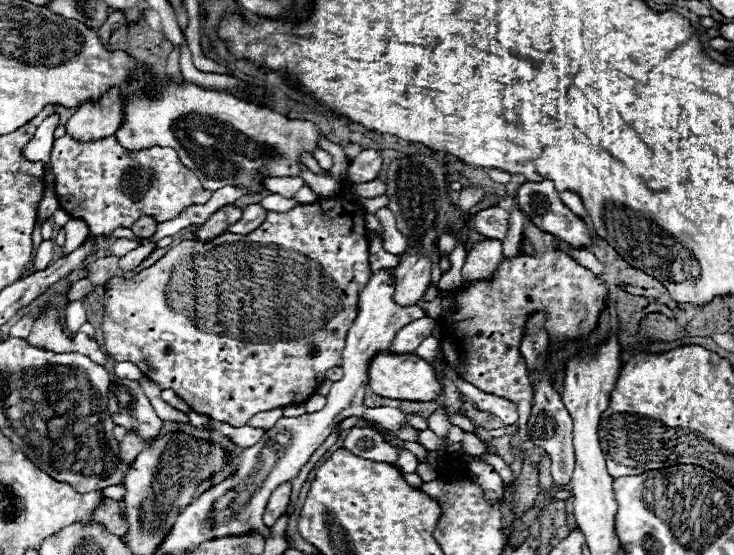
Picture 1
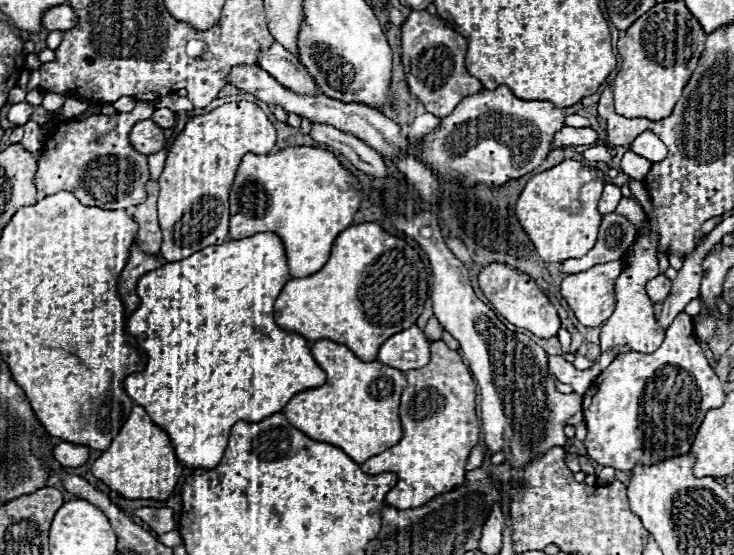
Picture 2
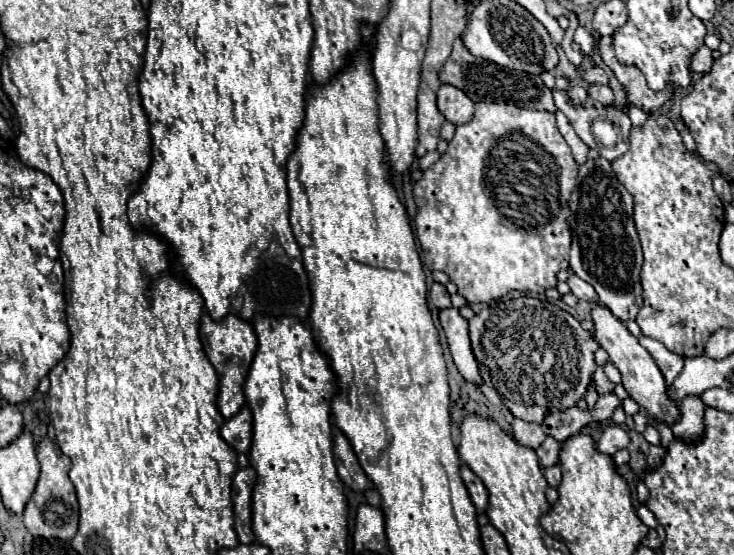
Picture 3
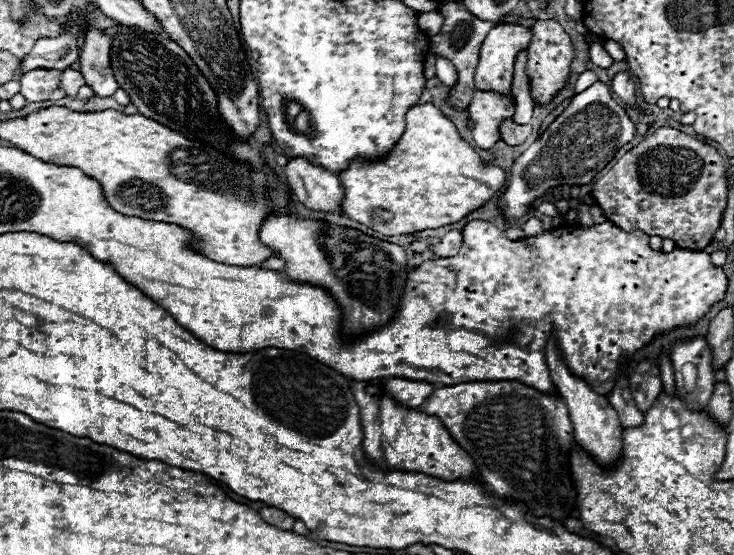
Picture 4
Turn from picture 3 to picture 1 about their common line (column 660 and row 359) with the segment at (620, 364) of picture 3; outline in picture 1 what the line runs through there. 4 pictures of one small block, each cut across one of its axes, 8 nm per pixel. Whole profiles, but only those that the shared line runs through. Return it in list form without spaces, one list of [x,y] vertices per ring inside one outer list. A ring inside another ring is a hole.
[[[380,352],[374,356],[370,364],[370,388],[374,394],[392,400],[410,400],[410,402],[430,402],[442,394],[442,384],[434,372],[434,368],[424,362],[416,354],[400,354],[392,356],[388,352]]]

